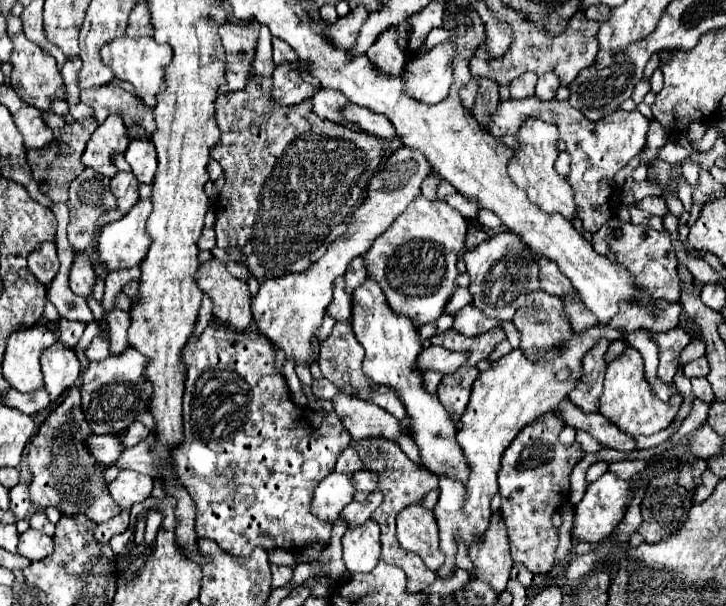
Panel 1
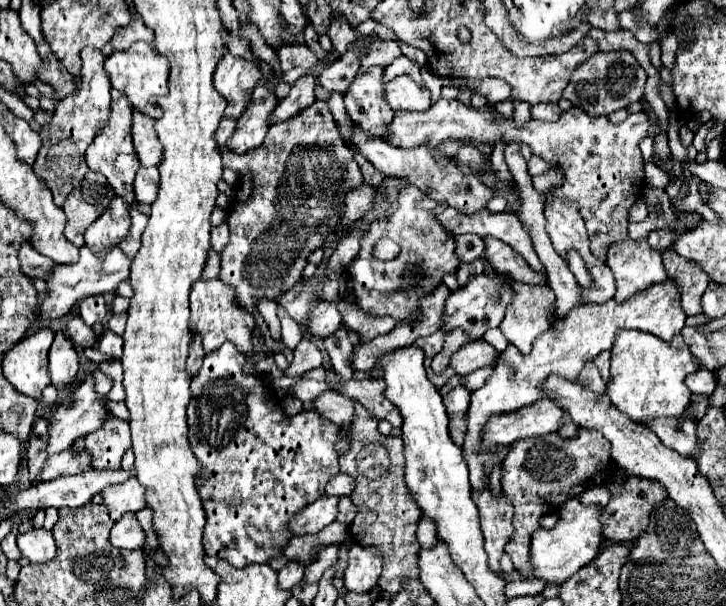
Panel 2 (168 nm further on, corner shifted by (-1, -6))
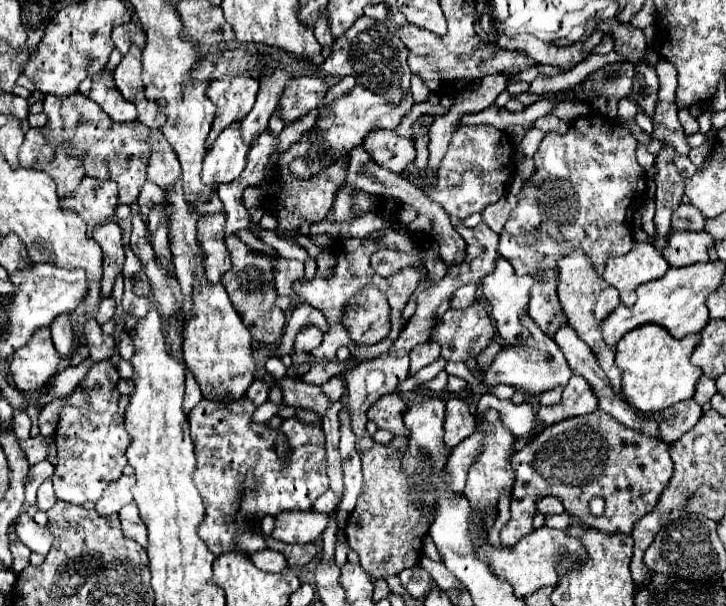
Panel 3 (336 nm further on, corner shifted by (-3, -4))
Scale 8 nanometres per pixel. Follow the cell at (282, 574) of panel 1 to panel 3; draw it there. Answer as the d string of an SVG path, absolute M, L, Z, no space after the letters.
M262 533L262 536L267 541L267 547L269 549L277 549L277 551L281 551L285 555L285 559L287 559L289 565L303 567L303 565L307 565L319 553L317 543L311 543L311 545L285 545L283 543L281 545L281 543L277 543L271 536L265 535L264 533Z

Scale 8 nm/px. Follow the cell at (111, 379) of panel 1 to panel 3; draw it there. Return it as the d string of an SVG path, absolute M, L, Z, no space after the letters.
M39 435L39 437L35 437L35 439L19 441L19 447L23 449L23 453L25 453L25 457L27 457L27 461L29 461L31 465L35 465L35 463L39 463L39 461L45 459L45 455L47 455L47 445L49 445L49 439L43 437L43 435Z

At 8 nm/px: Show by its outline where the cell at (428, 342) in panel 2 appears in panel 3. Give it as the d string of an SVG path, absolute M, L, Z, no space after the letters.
M423 343L411 349L411 367L409 377L413 377L421 367L433 363L439 357L439 345L437 343Z

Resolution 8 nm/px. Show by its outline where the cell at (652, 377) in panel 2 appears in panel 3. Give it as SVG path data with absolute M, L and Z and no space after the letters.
M647 323L639 329L629 331L617 343L617 367L623 373L623 395L639 411L661 411L677 401L691 399L695 385L701 379L703 371L691 365L689 357L699 345L699 333L687 335L685 339L675 339L667 329Z

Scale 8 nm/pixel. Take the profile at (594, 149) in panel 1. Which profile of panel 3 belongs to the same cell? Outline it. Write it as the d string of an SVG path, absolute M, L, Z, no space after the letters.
M587 115L571 123L571 131L567 135L547 133L535 153L535 175L523 183L521 193L517 195L517 207L511 211L501 231L499 253L515 267L515 271L519 271L519 275L531 275L535 279L529 293L529 315L549 337L555 337L557 329L567 323L555 293L557 259L571 251L583 251L597 275L601 275L609 257L627 255L635 243L631 223L647 197L647 177L643 167L637 163L635 147L637 141L627 127L613 123L603 115Z

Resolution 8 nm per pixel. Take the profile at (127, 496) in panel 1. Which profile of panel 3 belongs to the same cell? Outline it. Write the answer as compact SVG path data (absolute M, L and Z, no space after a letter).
M121 475L115 483L109 483L107 489L103 491L103 497L95 503L95 511L99 515L111 515L111 513L117 513L123 505L131 503L133 501L133 495L131 495L131 487L135 483L135 477L133 475Z

